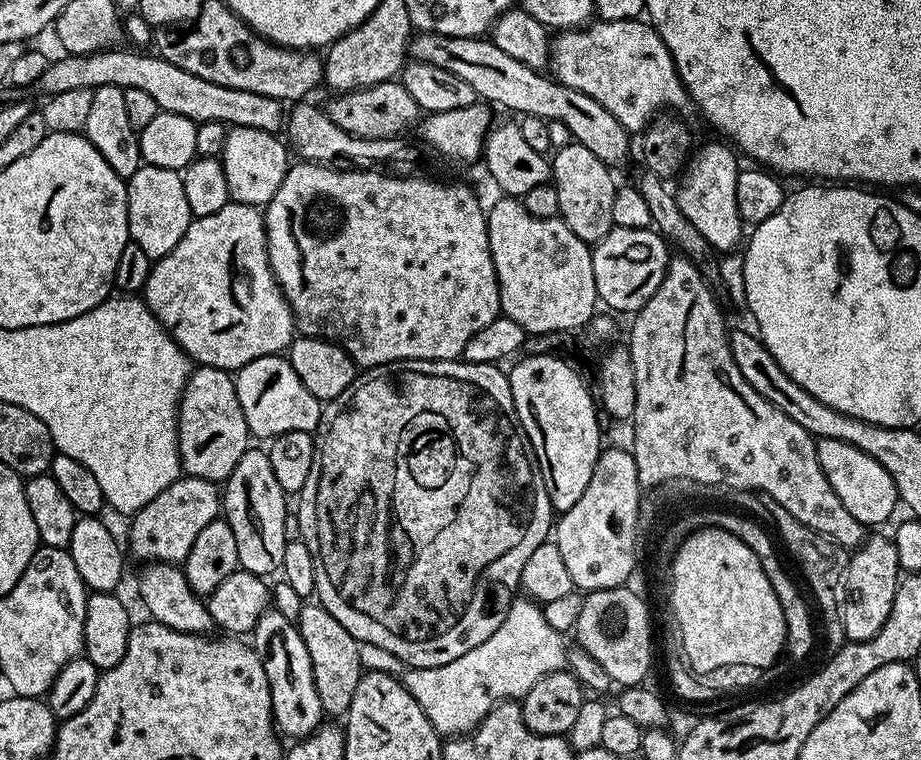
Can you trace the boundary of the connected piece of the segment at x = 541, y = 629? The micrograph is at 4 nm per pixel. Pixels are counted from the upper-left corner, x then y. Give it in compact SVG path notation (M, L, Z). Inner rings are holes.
M513 599L512 608L504 613L502 626L494 630L474 650L466 650L462 658L454 658L454 662L446 662L446 666L430 666L429 668L408 668L402 676L404 689L408 691L422 706L426 718L434 726L441 737L452 738L457 734L467 734L476 725L488 717L488 711L501 702L516 702L530 691L544 676L552 672L565 671L568 648L564 644L565 637L554 626L544 620L544 610L539 603L531 599Z

